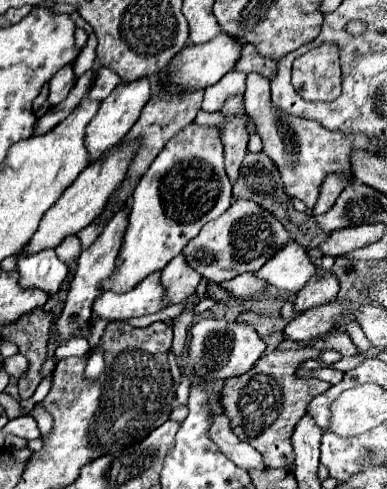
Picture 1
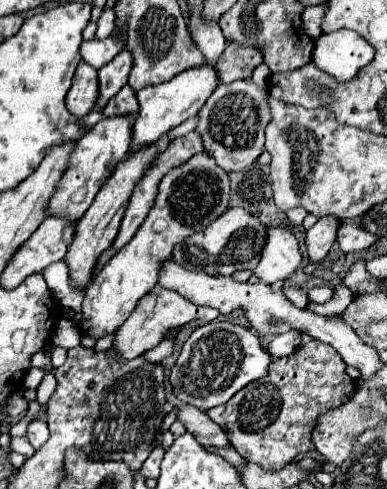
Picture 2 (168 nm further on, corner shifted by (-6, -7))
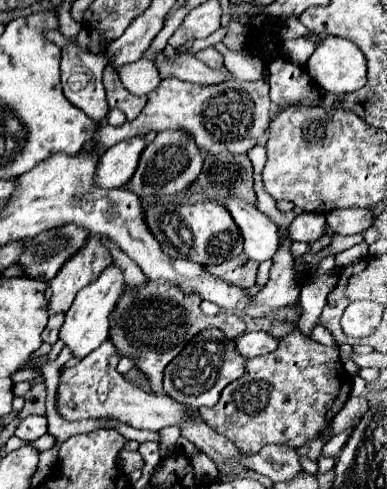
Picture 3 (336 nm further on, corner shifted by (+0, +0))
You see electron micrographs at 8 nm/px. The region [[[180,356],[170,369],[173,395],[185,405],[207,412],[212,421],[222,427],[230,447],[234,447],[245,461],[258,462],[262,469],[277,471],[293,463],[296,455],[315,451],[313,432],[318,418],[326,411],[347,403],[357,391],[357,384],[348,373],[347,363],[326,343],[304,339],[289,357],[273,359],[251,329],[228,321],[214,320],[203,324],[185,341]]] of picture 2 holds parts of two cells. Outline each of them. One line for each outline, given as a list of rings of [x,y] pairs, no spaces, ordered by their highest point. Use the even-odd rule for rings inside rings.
[[[214,320],[211,323],[198,326],[185,342],[174,367],[170,369],[169,378],[172,389],[174,389],[173,395],[185,405],[194,406],[205,412],[229,402],[229,399],[233,398],[233,395],[241,391],[248,383],[266,376],[269,365],[273,361],[273,358],[261,345],[259,337],[254,335],[251,329],[228,321]]]
[[[304,339],[301,345],[289,357],[273,359],[268,368],[268,374],[257,381],[250,382],[241,391],[233,395],[229,402],[207,411],[208,417],[222,427],[226,433],[230,447],[234,447],[245,461],[258,462],[262,469],[277,471],[293,463],[296,455],[315,451],[313,432],[317,427],[318,418],[326,411],[334,410],[347,403],[357,391],[357,384],[348,373],[347,363],[326,343],[314,339]]]

